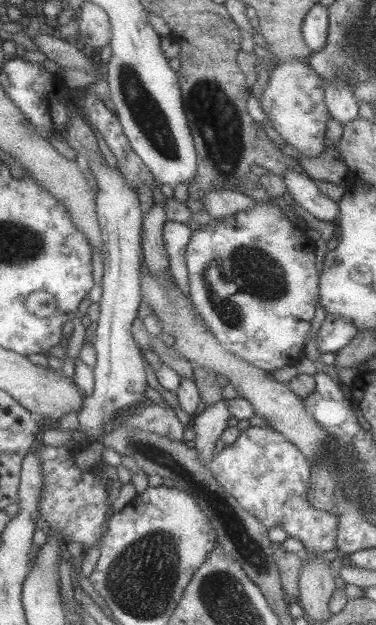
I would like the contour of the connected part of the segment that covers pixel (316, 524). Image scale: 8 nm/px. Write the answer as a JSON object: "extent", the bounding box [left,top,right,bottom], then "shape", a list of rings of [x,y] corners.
{"extent":[208,426,337,552],"shape":[[[251,426],[239,433],[232,444],[217,449],[208,466],[217,483],[267,529],[283,529],[287,538],[300,539],[309,552],[335,549],[337,518],[309,504],[311,465],[303,454],[271,427]]]}

